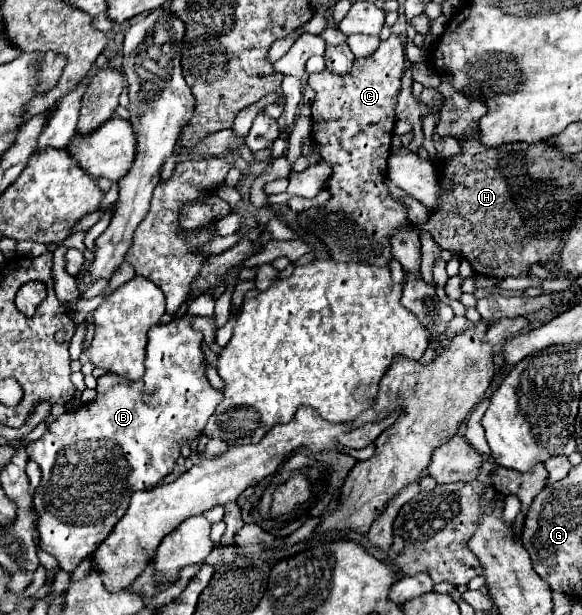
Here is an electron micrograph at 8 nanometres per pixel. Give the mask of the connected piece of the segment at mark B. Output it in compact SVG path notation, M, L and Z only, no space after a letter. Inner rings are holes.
M184 314L170 324L152 326L146 348L146 374L140 380L132 382L114 372L104 374L98 378L98 396L92 404L68 410L40 440L26 448L28 458L32 458L42 470L38 492L34 492L34 506L40 518L40 548L58 560L60 570L72 572L88 554L94 552L94 546L106 540L116 522L128 510L130 496L136 490L154 488L172 472L180 456L178 448L202 434L208 418L224 398L222 390L212 388L204 374L202 334L196 332L190 322L192 318Z

